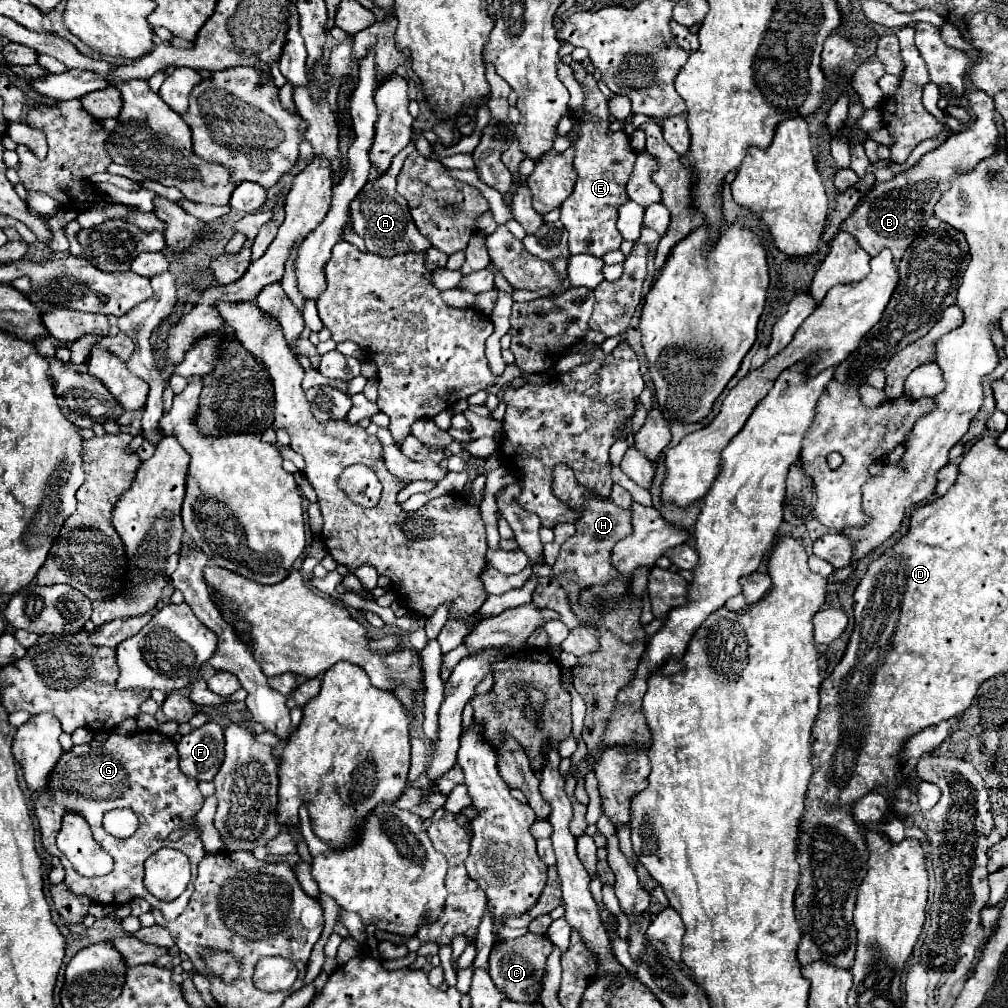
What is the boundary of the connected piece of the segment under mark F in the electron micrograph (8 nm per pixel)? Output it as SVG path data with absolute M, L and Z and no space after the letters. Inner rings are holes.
M208 721L206 725L192 729L188 735L184 735L180 739L178 753L180 753L180 769L186 775L194 777L196 781L212 781L224 761L224 731L222 731L222 727L214 721Z

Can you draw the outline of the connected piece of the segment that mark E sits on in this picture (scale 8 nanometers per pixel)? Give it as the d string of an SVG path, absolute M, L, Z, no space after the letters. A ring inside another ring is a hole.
M588 73L584 79L584 103L580 111L574 111L574 119L576 125L572 125L572 131L578 133L578 137L572 141L574 145L574 169L578 173L576 185L572 195L560 205L560 221L564 223L564 227L568 229L570 237L568 237L568 249L572 255L576 253L590 253L594 257L602 257L608 251L620 249L622 243L622 235L616 229L616 219L618 219L618 209L626 203L626 181L634 169L634 161L636 161L636 151L630 147L630 137L624 131L610 131L610 113L608 113L608 101L602 95L602 91L596 85L596 79Z

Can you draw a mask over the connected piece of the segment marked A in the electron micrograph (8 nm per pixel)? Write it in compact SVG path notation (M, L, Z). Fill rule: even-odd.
M412 141L409 144L393 157L390 171L386 175L382 175L380 179L368 181L364 185L362 193L358 193L358 197L352 201L354 231L366 241L366 251L380 255L380 257L394 257L396 253L406 253L406 251L420 253L420 251L428 251L432 247L430 241L424 235L420 235L420 231L416 229L406 201L402 197L398 197L398 193L396 193L398 171L401 171L406 157L416 150Z

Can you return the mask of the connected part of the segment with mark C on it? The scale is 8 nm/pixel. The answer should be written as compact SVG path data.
M528 933L524 937L502 941L502 945L494 945L490 953L490 977L508 999L518 1003L534 1003L542 991L542 977L546 975L546 957L552 953L552 943L546 935Z

